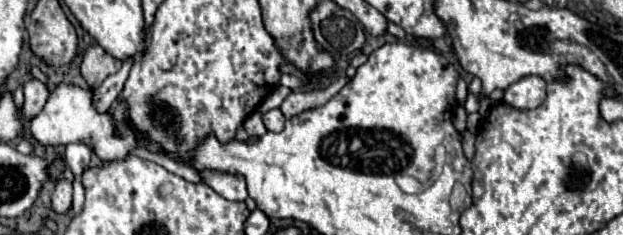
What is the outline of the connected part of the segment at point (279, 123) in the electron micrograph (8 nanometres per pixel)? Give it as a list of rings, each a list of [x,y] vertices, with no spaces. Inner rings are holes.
[[[270,109],[268,113],[264,113],[264,125],[268,131],[282,131],[284,129],[284,115],[280,109]]]

